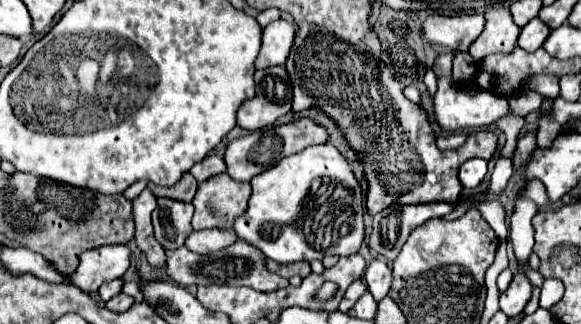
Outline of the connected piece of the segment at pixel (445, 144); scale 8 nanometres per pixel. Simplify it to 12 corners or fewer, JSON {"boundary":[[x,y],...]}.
{"boundary":[[453,133],[437,139],[441,151],[459,149],[465,143],[465,133]]}

